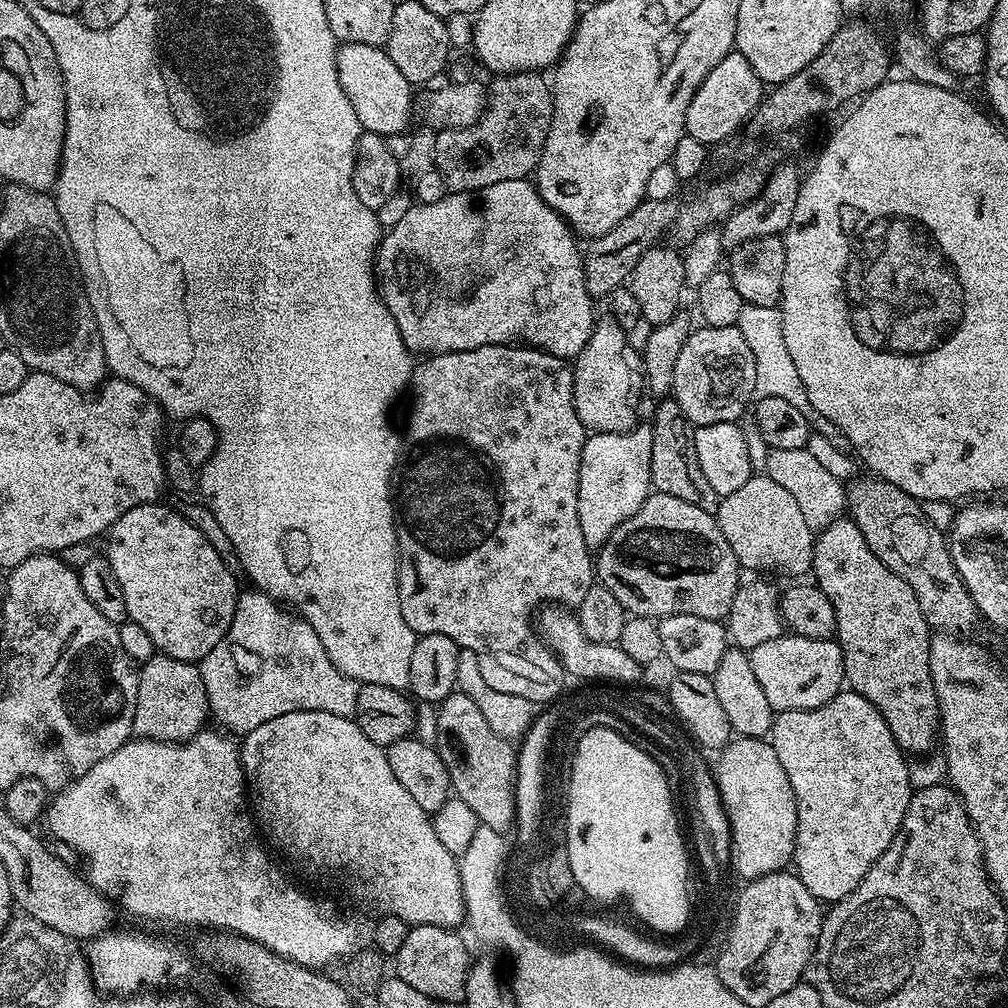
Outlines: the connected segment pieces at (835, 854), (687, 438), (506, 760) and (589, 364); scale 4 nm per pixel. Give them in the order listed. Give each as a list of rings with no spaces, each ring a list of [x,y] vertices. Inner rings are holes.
[[[841,690],[834,698],[830,698],[830,702],[817,708],[775,713],[772,717],[770,743],[774,754],[778,754],[778,762],[782,762],[782,770],[786,770],[786,778],[790,778],[790,786],[794,790],[796,799],[798,822],[796,823],[794,871],[806,886],[806,890],[810,890],[810,894],[814,894],[816,900],[821,902],[844,900],[860,885],[862,878],[870,870],[870,866],[874,866],[874,862],[878,862],[878,858],[888,849],[890,842],[894,842],[894,834],[898,834],[898,830],[902,826],[902,818],[906,814],[914,791],[908,777],[910,764],[909,761],[904,761],[907,760],[906,754],[898,746],[894,734],[890,734],[890,726],[886,726],[886,718],[882,718],[880,711],[870,702],[866,702],[866,698],[862,698],[851,690]]]
[[[671,398],[659,401],[656,408],[656,420],[651,421],[654,446],[650,449],[650,478],[655,491],[670,494],[670,498],[682,498],[682,502],[690,502],[690,506],[698,506],[698,510],[715,513],[721,497],[706,482],[706,474],[702,474],[702,466],[698,466],[698,454],[692,441],[693,425],[682,414],[678,402]]]
[[[459,690],[440,701],[436,731],[439,739],[444,739],[442,755],[452,776],[453,793],[474,810],[483,827],[507,833],[516,822],[517,749],[494,734],[478,705]]]
[[[593,338],[580,351],[572,368],[572,405],[589,433],[629,432],[638,423],[636,407],[640,404],[640,392],[645,391],[644,370],[639,363],[619,364],[619,360],[614,345]]]

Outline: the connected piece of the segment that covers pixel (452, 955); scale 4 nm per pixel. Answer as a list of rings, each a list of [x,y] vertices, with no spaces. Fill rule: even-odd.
[[[418,924],[409,927],[406,940],[394,958],[395,975],[406,982],[406,986],[414,986],[418,994],[426,994],[449,1006],[463,1005],[470,959],[468,960],[468,948],[460,934],[459,931],[440,926]]]

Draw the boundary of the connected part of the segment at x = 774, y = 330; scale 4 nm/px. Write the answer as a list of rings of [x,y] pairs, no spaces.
[[[745,304],[742,314],[738,314],[737,330],[746,338],[746,346],[750,346],[750,354],[754,354],[754,374],[756,375],[757,397],[782,398],[800,410],[804,418],[810,422],[820,420],[818,410],[810,406],[810,398],[806,398],[806,386],[802,386],[802,378],[798,378],[798,370],[790,359],[790,350],[786,350],[786,338],[782,334],[782,314],[779,307],[767,308]]]

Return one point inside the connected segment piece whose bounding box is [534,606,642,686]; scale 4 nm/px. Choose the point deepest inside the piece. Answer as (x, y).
(590, 661)

